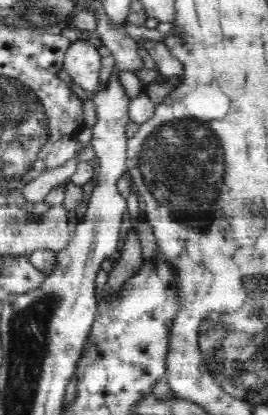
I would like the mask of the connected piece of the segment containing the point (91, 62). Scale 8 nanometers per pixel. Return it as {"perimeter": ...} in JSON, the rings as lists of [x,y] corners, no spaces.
{"perimeter":[[[75,40],[64,55],[63,69],[72,77],[74,83],[88,92],[99,89],[101,75],[101,56],[98,49],[88,40]]]}

